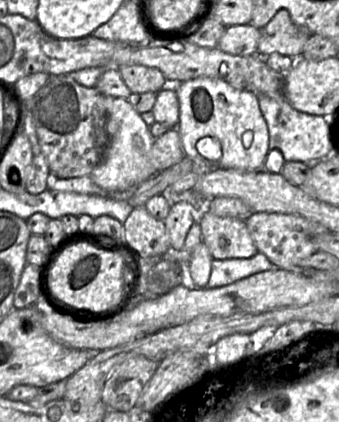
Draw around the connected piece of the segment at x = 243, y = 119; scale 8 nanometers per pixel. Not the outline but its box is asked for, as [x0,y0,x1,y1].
[176,77,269,171]

